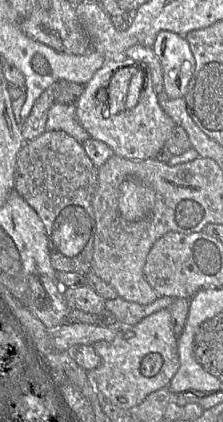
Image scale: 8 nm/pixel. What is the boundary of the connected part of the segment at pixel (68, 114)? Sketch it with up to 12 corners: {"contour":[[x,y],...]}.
{"contour":[[54,103],[45,125],[80,144],[90,138],[76,118],[76,105]]}

